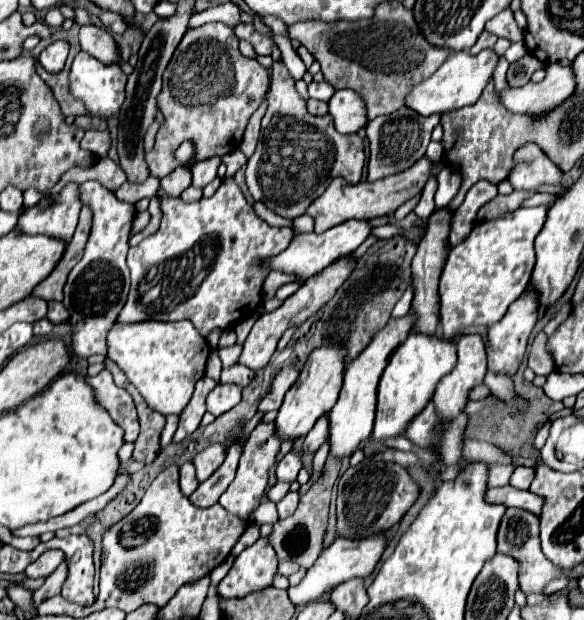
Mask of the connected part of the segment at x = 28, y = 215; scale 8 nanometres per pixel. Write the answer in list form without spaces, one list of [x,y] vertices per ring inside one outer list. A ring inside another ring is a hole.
[[[69,184],[67,188],[63,188],[57,194],[57,202],[51,208],[47,208],[47,210],[37,210],[37,208],[23,210],[19,220],[17,220],[17,230],[21,234],[45,234],[49,238],[65,242],[65,246],[67,246],[71,242],[73,232],[75,232],[79,210],[81,210],[81,202],[79,202],[79,196],[77,196],[77,184]]]

